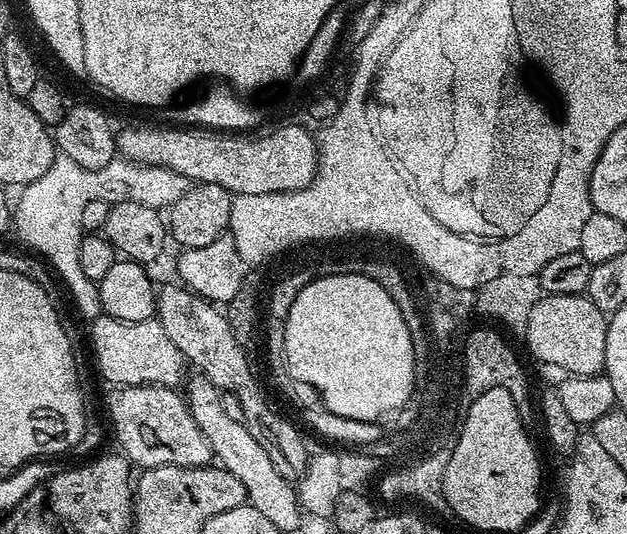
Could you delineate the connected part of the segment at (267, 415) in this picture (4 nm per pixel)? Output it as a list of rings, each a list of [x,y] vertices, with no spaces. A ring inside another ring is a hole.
[[[178,282],[175,283],[167,283],[164,287],[160,286],[157,291],[157,318],[161,329],[165,329],[169,341],[173,341],[173,345],[177,345],[177,349],[183,355],[184,360],[190,366],[192,363],[198,374],[204,375],[209,381],[213,381],[213,385],[218,387],[220,392],[233,394],[237,397],[237,401],[241,401],[243,423],[249,429],[249,433],[253,433],[253,437],[257,437],[261,449],[265,449],[265,453],[269,453],[269,461],[273,461],[277,471],[286,479],[298,480],[307,467],[309,458],[309,450],[307,451],[307,443],[303,440],[302,433],[281,412],[274,411],[271,408],[270,401],[263,396],[263,391],[259,388],[258,381],[255,380],[256,372],[252,370],[249,361],[246,359],[244,349],[238,344],[237,337],[234,336],[234,331],[230,327],[230,321],[227,320],[226,314],[216,304],[202,299],[194,291]]]

